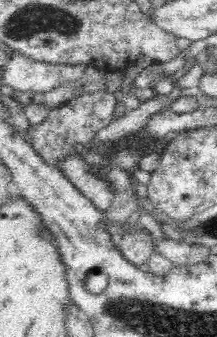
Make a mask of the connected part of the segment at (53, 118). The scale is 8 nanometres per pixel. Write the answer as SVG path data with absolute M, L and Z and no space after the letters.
M97 90L92 94L82 94L78 99L71 100L61 108L50 111L47 118L39 124L39 126L30 126L23 132L19 131L27 143L41 154L41 156L49 164L54 164L59 167L59 163L67 156L75 153L73 148L76 143L91 145L94 142L94 136L105 128L117 114L119 102L113 96L111 90Z

